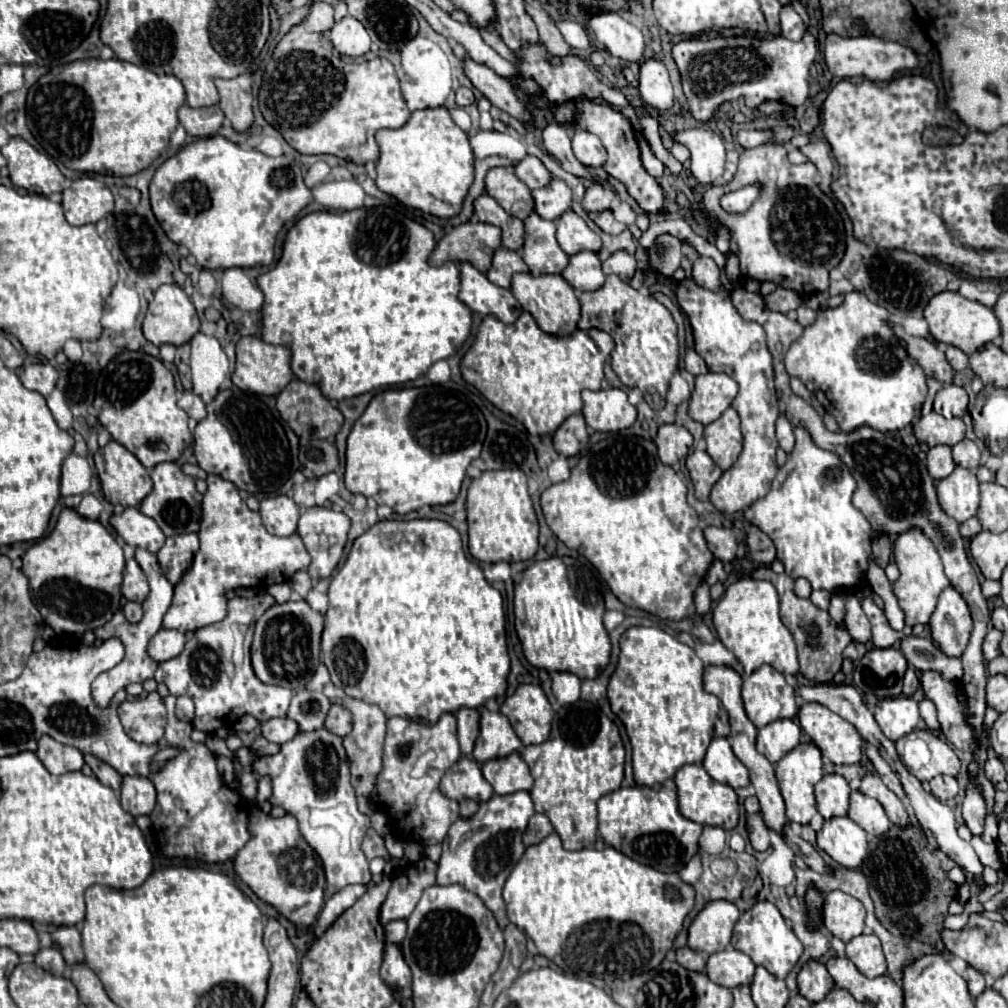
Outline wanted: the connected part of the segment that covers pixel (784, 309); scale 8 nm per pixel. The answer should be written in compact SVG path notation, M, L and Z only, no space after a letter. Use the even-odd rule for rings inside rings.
M778 287L774 293L770 293L768 297L764 297L768 309L772 311L780 311L780 313L788 313L788 311L794 311L802 305L802 297L790 289L784 289L784 287Z

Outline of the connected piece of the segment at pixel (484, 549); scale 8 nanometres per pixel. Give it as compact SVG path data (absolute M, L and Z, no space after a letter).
M502 469L502 471L484 471L478 479L472 479L466 499L468 511L468 551L474 559L486 563L498 561L528 561L538 549L538 517L528 493L528 479L520 469Z

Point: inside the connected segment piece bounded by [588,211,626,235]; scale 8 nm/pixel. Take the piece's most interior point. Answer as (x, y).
(605, 220)

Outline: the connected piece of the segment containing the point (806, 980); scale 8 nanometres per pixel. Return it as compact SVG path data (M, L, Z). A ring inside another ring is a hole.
M808 961L802 965L798 973L798 991L812 1003L822 1001L826 993L832 989L834 979L830 977L826 965L818 961Z

